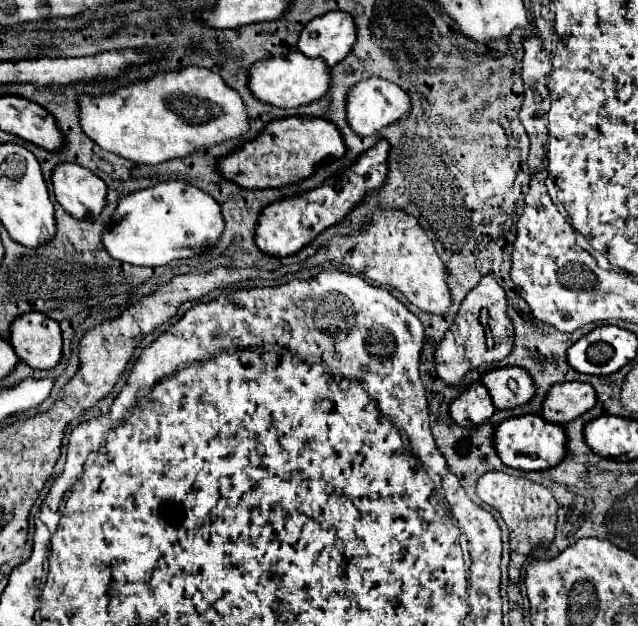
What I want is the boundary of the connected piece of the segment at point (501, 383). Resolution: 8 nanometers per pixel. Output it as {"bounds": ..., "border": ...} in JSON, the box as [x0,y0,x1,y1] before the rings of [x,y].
{"bounds":[482,367,534,409],"border":[[[502,367],[482,375],[482,383],[492,395],[492,401],[498,409],[514,409],[530,403],[534,397],[534,379],[530,373],[520,367]]]}

